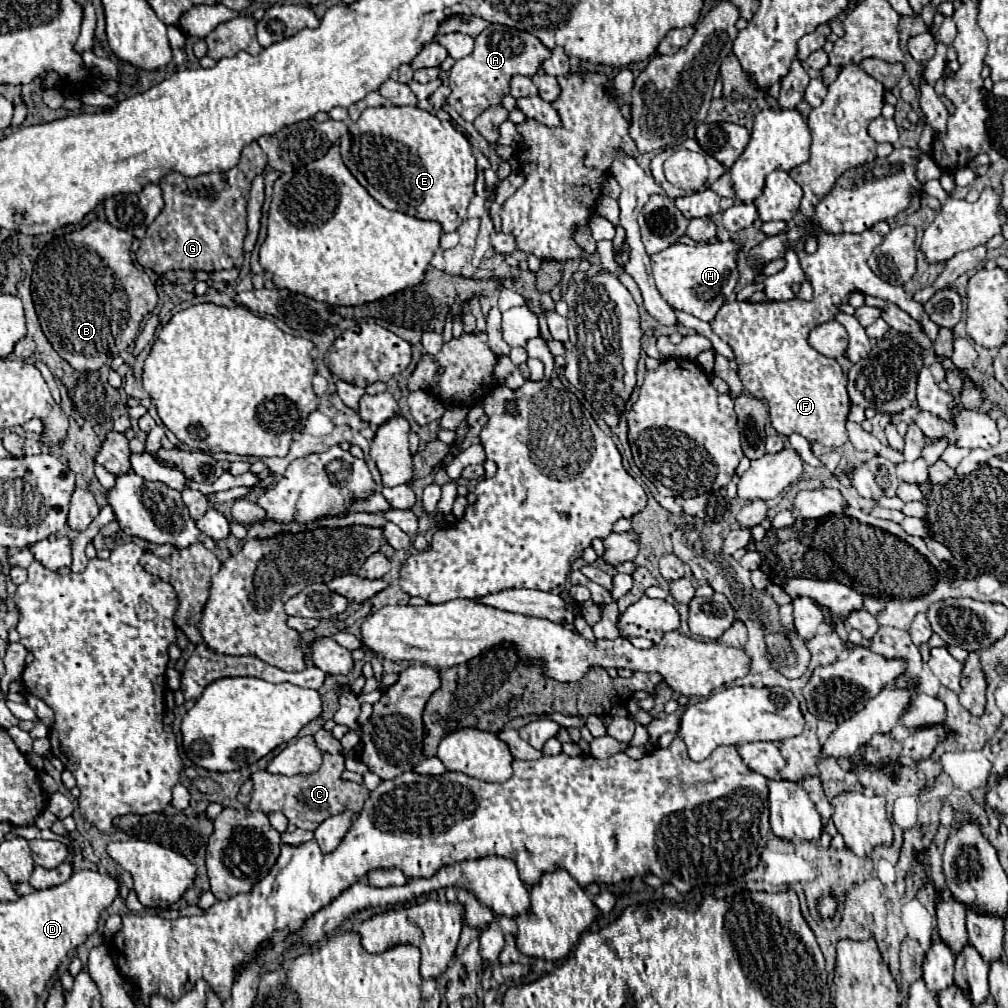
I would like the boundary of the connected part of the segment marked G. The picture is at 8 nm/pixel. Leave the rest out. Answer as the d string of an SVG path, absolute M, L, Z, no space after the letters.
M249 143L239 163L229 171L207 173L199 177L183 177L169 173L159 181L163 189L165 207L157 219L147 227L141 247L135 253L139 265L163 275L171 269L189 271L221 271L241 267L243 263L243 237L247 233L247 199L251 181L267 167L267 155L257 143Z

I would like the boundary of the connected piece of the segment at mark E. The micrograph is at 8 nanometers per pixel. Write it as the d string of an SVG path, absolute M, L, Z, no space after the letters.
M375 107L375 109L365 109L357 121L357 127L361 131L361 171L365 175L365 179L369 181L369 185L373 187L373 191L369 191L383 207L393 209L393 211L401 211L405 215L417 217L417 219L429 219L429 221L439 221L443 231L455 231L465 219L467 219L467 205L471 201L471 197L475 195L475 157L471 151L471 143L467 141L467 137L463 133L459 133L449 121L439 121L435 115L431 115L429 111L423 111L419 107Z

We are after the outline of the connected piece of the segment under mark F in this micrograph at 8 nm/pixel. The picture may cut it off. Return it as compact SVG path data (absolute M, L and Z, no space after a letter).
M873 229L843 235L819 231L817 241L819 249L815 253L797 253L801 269L813 283L813 301L791 299L785 303L725 303L717 313L711 329L735 351L735 361L739 365L739 379L743 387L753 397L769 405L771 425L777 433L799 433L809 443L839 447L847 441L845 419L851 405L845 389L847 379L835 359L823 357L807 343L809 331L819 323L831 321L837 313L835 305L845 303L847 295L853 291L869 293L899 305L913 319L919 319L923 323L923 329L933 343L939 337L939 325L929 321L919 303L903 287L895 287L881 281L869 269L867 259L871 251L881 243L879 233L875 233Z

